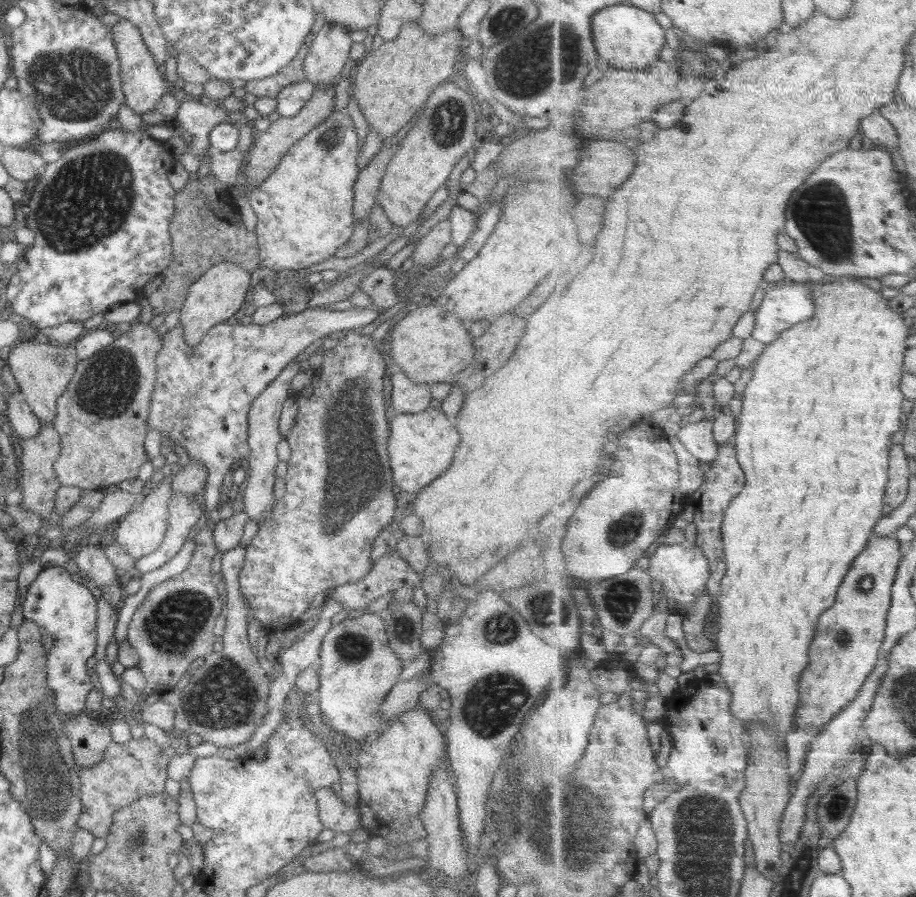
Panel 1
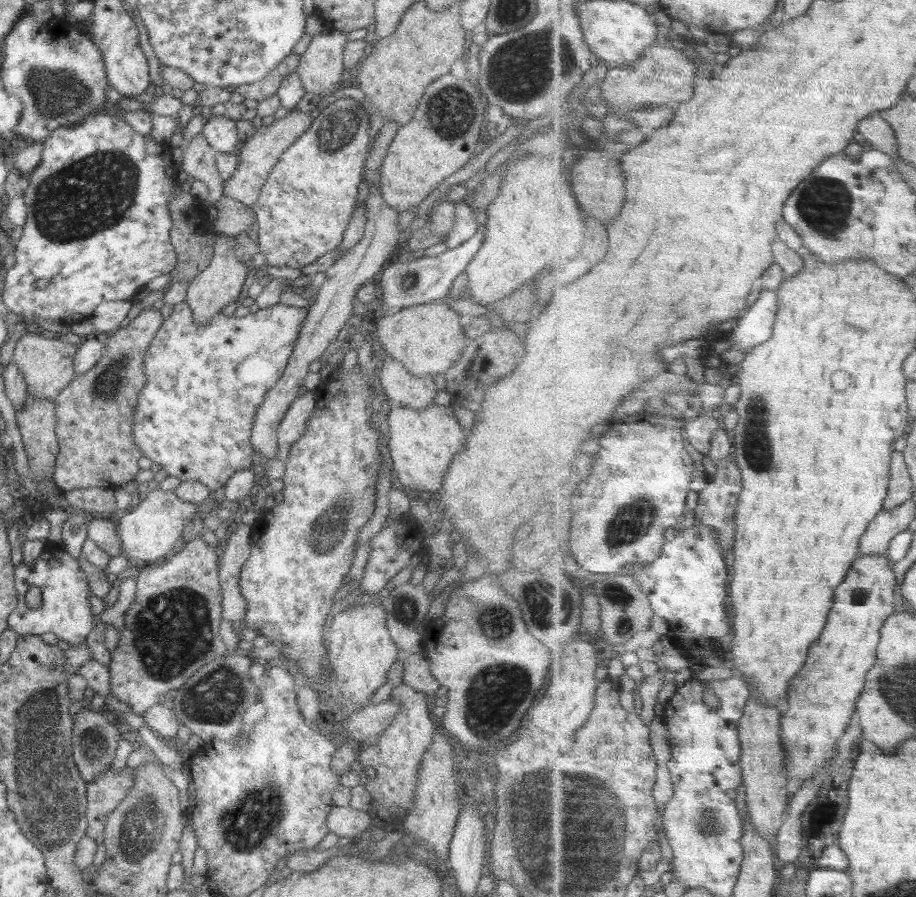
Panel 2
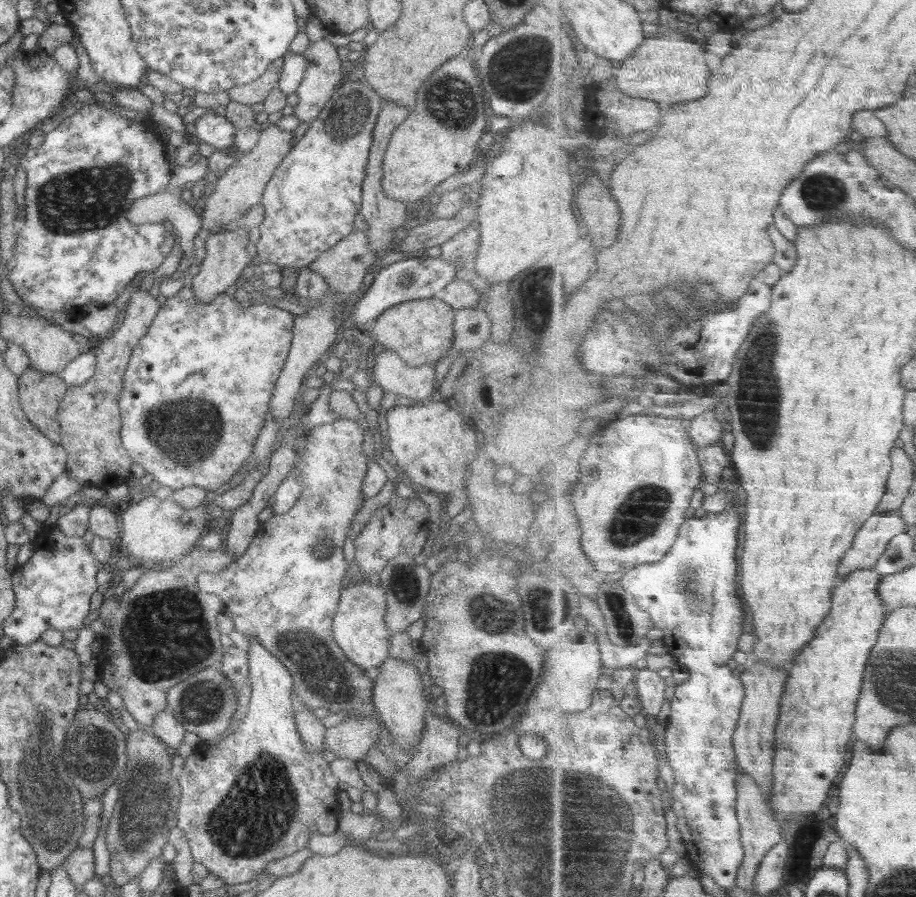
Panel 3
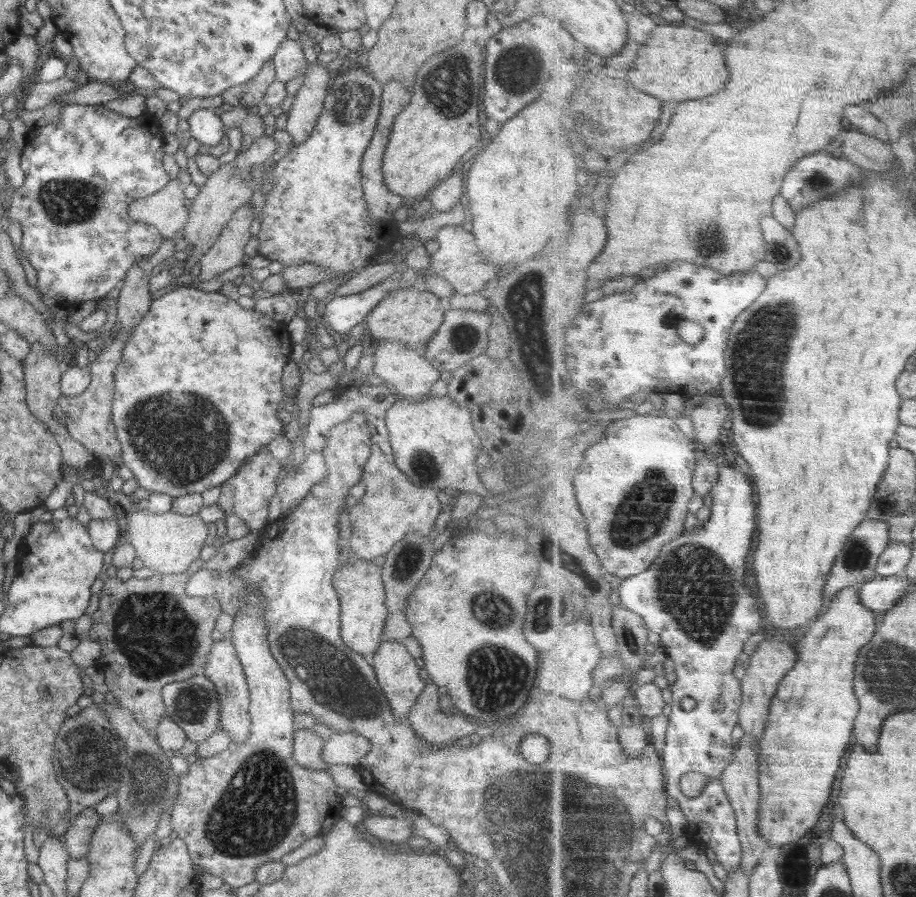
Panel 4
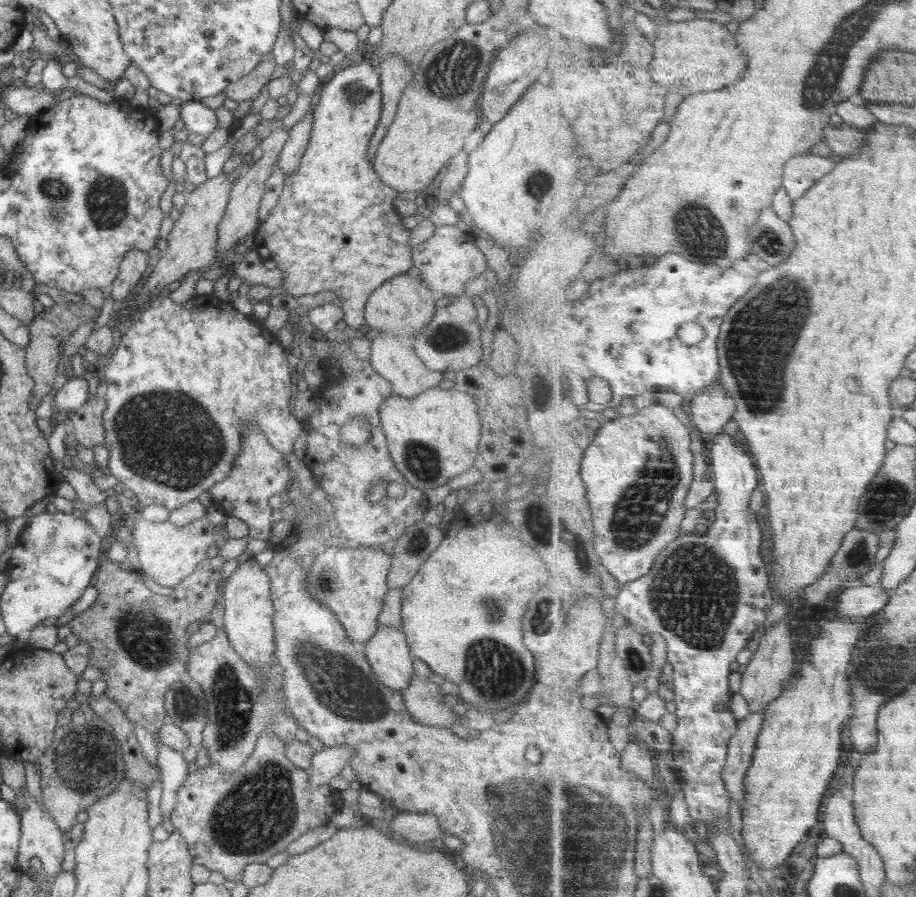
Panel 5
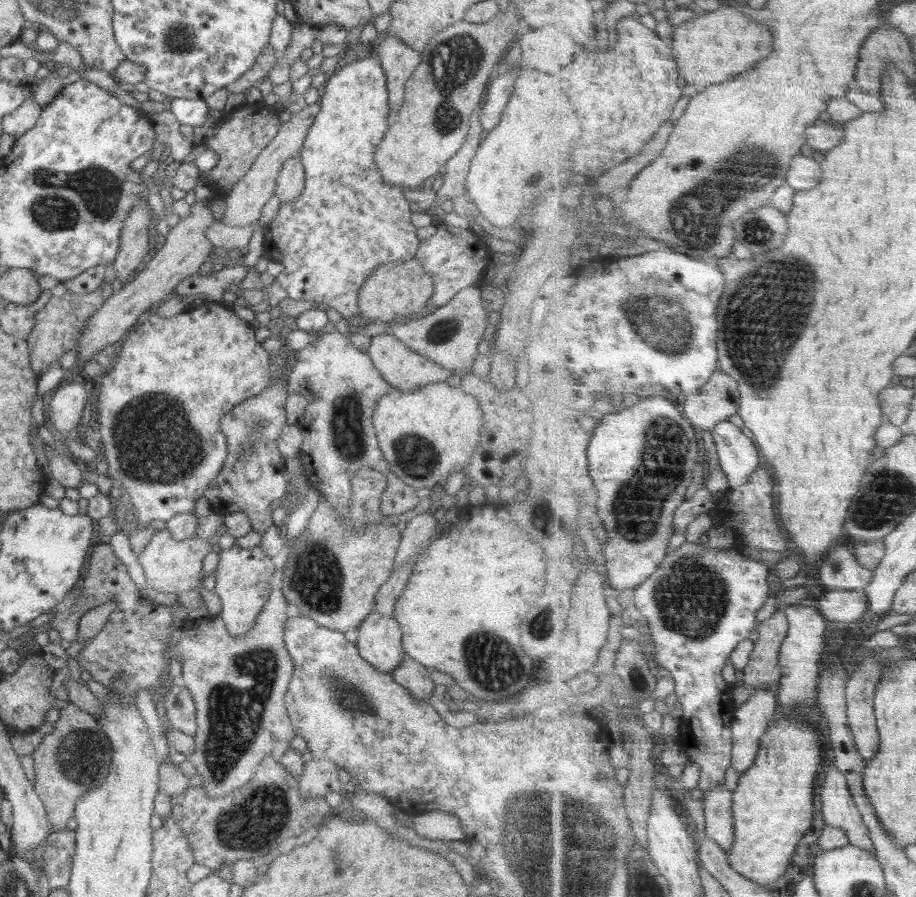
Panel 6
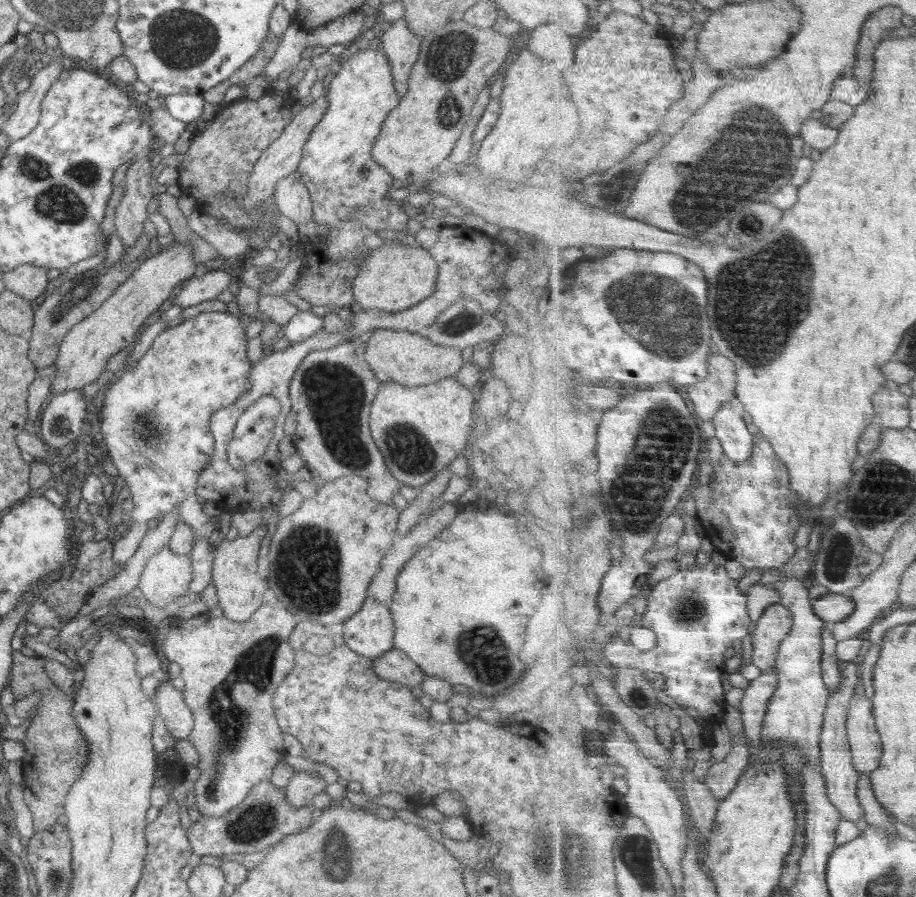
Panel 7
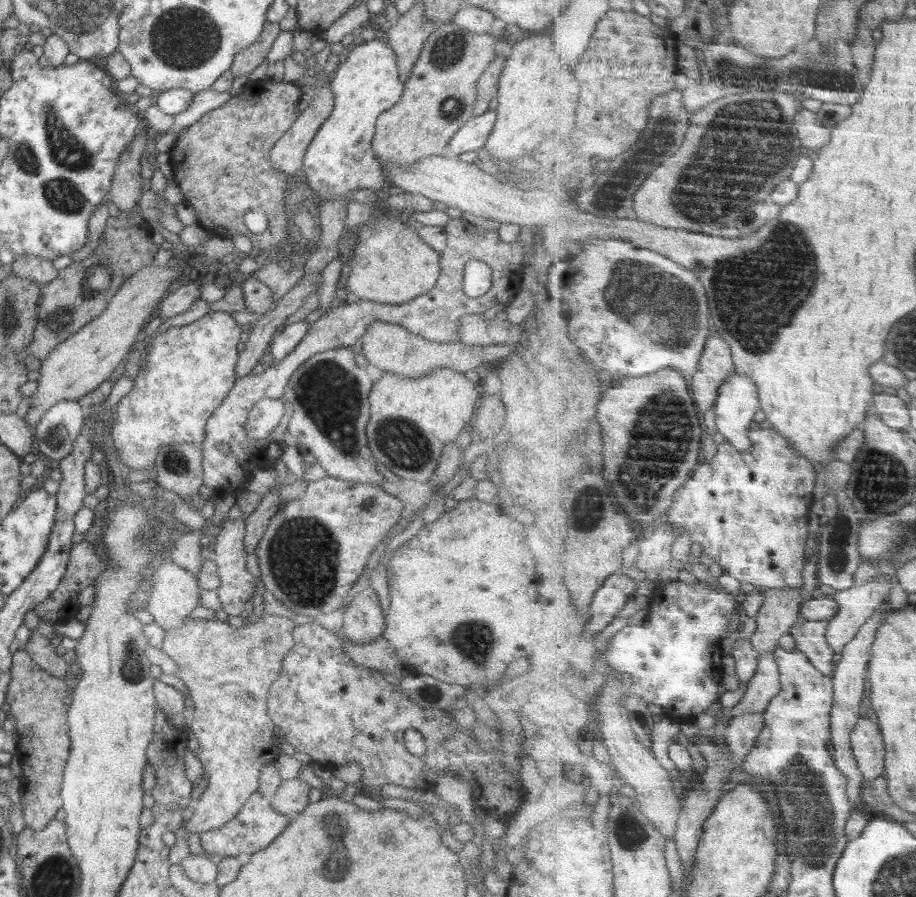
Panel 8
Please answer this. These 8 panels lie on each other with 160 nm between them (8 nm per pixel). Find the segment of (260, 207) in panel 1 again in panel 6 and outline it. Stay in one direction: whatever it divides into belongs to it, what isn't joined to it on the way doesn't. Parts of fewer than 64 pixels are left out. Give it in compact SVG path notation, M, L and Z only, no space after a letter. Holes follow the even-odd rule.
M365 52L360 54L360 58L348 64L341 64L333 73L327 75L325 85L321 88L321 99L318 104L320 110L315 116L313 125L308 129L305 141L299 152L305 170L305 185L302 194L291 202L282 202L279 206L277 216L264 226L264 251L270 254L272 260L280 262L284 269L276 276L275 280L287 292L287 296L294 300L309 300L323 304L337 310L344 318L352 322L352 317L359 312L357 305L358 289L364 284L366 277L378 267L387 262L405 261L415 258L417 248L419 247L417 228L410 221L411 208L408 201L401 192L401 187L389 183L379 174L376 162L374 162L374 152L386 131L386 122L388 122L388 92L386 92L386 79L383 68L380 66L378 59L373 59Z

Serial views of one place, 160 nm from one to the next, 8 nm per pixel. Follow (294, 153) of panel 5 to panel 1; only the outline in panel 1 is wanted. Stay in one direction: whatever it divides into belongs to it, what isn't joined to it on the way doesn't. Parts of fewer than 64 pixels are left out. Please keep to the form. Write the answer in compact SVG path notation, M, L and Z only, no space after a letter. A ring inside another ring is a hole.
M327 23L318 30L303 62L306 81L316 87L335 84L348 62L352 43L350 31L341 25Z

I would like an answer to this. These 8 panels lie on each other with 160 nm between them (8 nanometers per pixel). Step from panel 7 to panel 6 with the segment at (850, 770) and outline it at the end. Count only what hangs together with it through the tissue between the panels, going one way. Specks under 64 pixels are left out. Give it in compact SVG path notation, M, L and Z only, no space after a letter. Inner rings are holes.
M836 763L828 767L826 773L820 793L826 825L847 830L852 844L878 855L877 847L870 835L870 827L866 824L862 811L855 801L849 779Z

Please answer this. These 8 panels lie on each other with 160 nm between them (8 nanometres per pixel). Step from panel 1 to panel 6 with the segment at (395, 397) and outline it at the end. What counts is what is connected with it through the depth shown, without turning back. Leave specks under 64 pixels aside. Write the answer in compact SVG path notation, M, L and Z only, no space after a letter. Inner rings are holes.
M380 334L371 337L370 347L367 350L376 370L396 389L406 392L415 391L430 383L446 381L451 375L455 374L451 370L442 368L433 360L426 358L408 348L403 342L399 341L393 334Z

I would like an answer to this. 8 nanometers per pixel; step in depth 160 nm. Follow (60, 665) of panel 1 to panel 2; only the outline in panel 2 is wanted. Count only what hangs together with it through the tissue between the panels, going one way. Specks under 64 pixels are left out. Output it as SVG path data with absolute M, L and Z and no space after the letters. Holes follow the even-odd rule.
M44 540L45 548L35 560L25 563L22 561L13 572L14 585L17 593L17 607L7 618L7 626L20 634L43 635L55 634L59 639L68 642L70 647L64 651L66 664L64 672L67 678L77 674L78 668L92 658L92 653L86 646L86 636L97 623L92 615L88 600L89 582L86 574L80 570L79 562L66 550L63 545ZM30 588L41 590L42 604L33 609L26 605L24 597Z

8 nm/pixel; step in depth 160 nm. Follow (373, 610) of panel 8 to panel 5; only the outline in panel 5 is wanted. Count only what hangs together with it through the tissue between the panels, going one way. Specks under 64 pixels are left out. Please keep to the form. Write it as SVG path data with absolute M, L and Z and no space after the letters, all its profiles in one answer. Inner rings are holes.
M378 624L376 632L361 646L361 649L377 679L401 694L415 674L412 668L414 658L403 631L393 626Z

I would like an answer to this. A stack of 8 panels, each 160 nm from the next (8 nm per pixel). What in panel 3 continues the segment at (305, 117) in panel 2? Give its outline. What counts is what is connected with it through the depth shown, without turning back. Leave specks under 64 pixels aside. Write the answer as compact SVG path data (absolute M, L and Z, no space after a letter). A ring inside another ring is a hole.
M270 124L265 131L261 130L255 147L242 157L236 158L234 164L225 170L225 174L214 180L214 186L206 196L205 209L199 210L201 215L201 229L208 230L209 234L220 232L232 220L238 220L247 214L249 209L260 204L265 186L280 164L280 161L293 147L292 131L282 131L276 124Z

